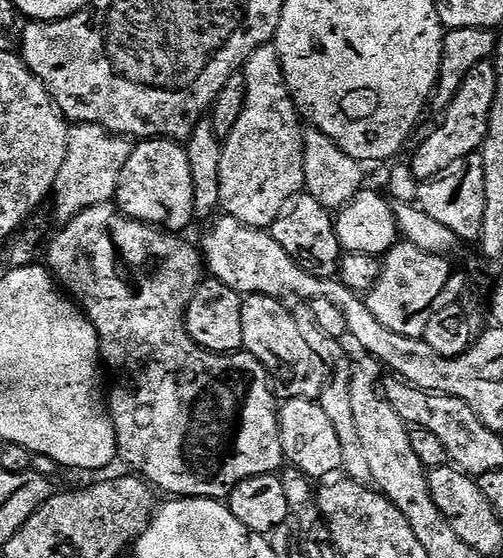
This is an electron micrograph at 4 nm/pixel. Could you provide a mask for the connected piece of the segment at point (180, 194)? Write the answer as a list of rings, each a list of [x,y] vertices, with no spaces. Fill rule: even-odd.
[[[149,138],[140,141],[125,160],[114,201],[123,213],[138,222],[148,222],[172,232],[183,232],[196,217],[193,200],[193,172],[186,145],[170,138]]]

